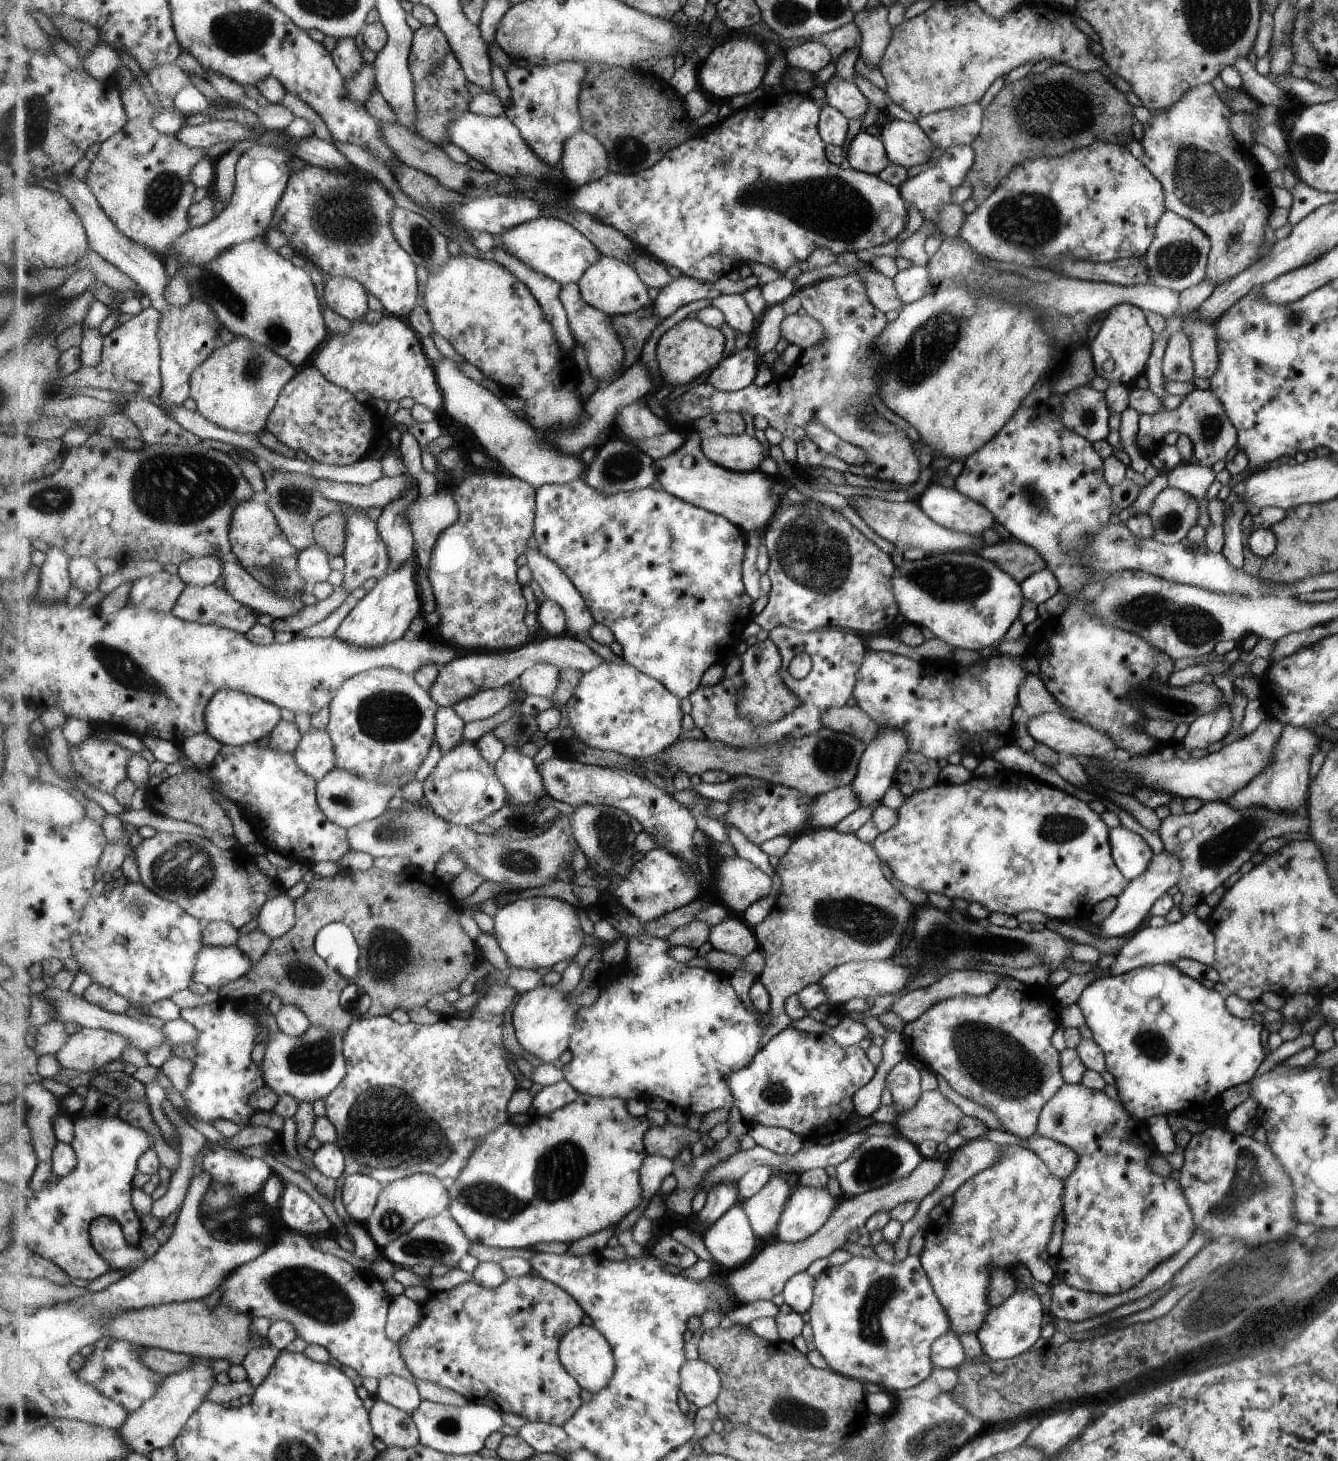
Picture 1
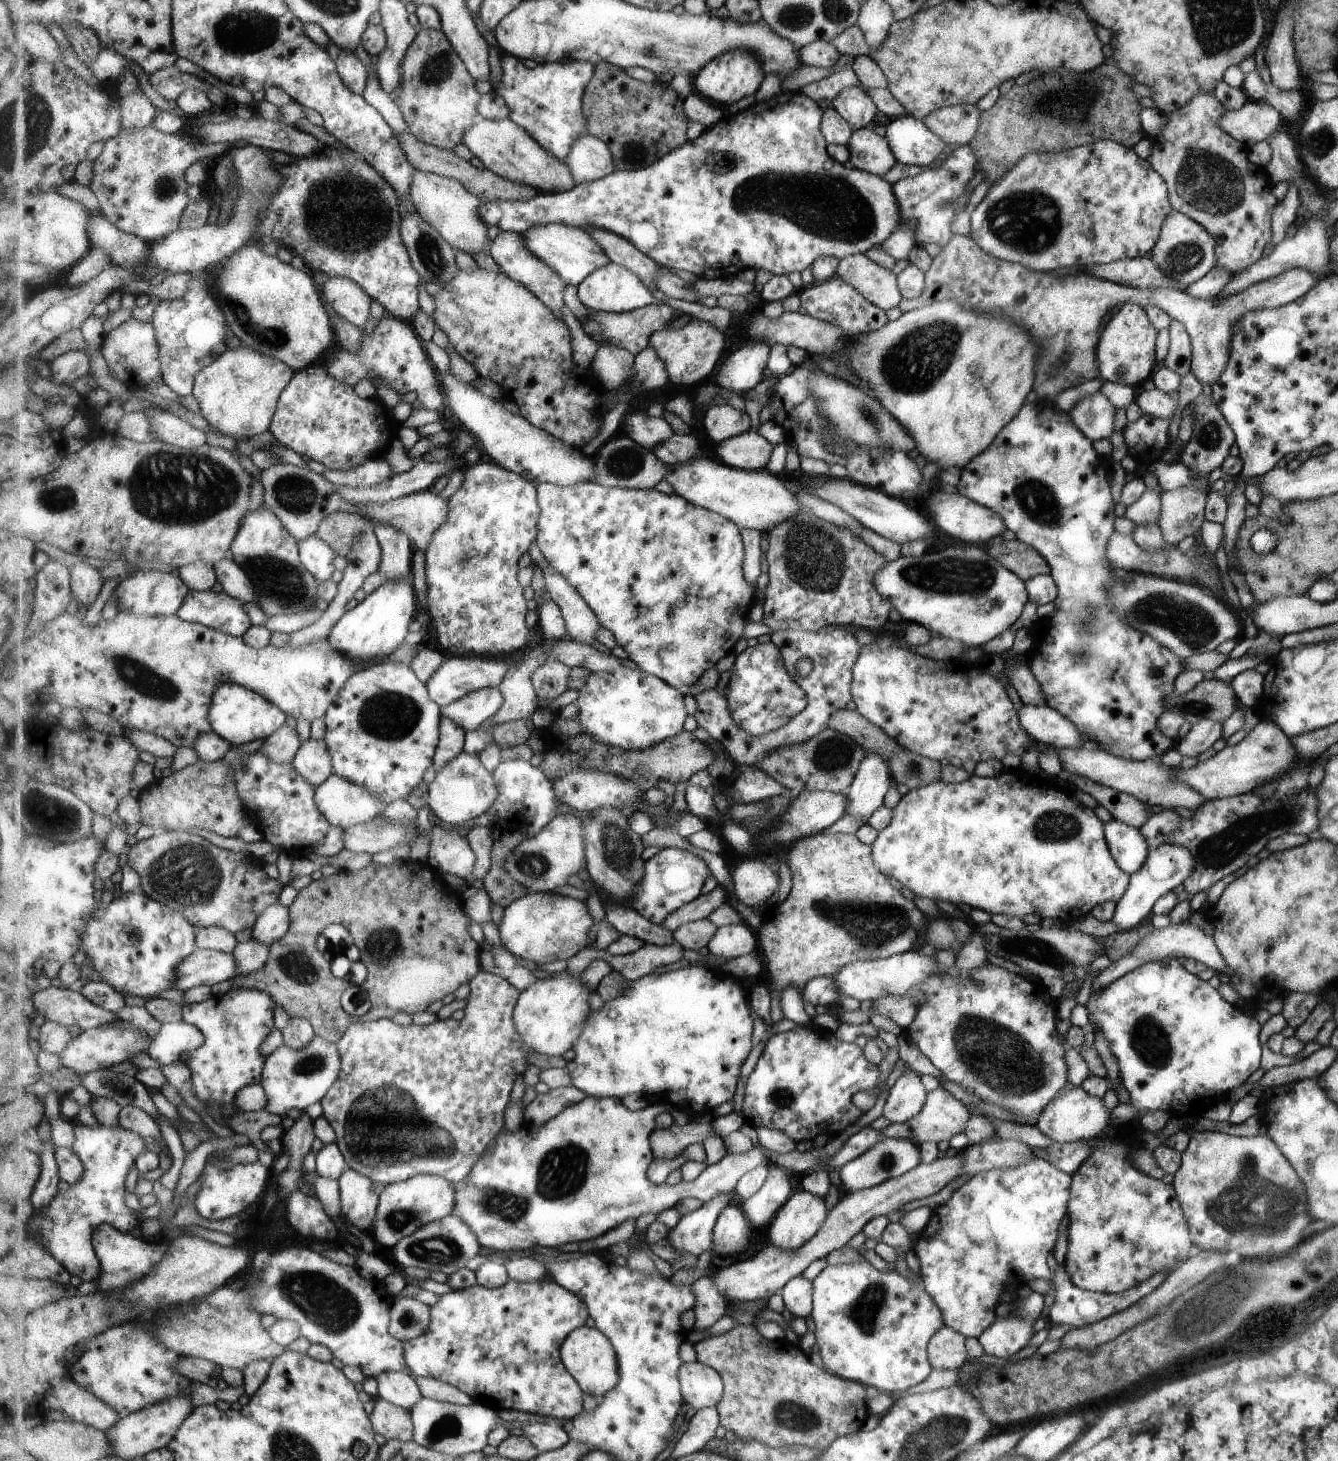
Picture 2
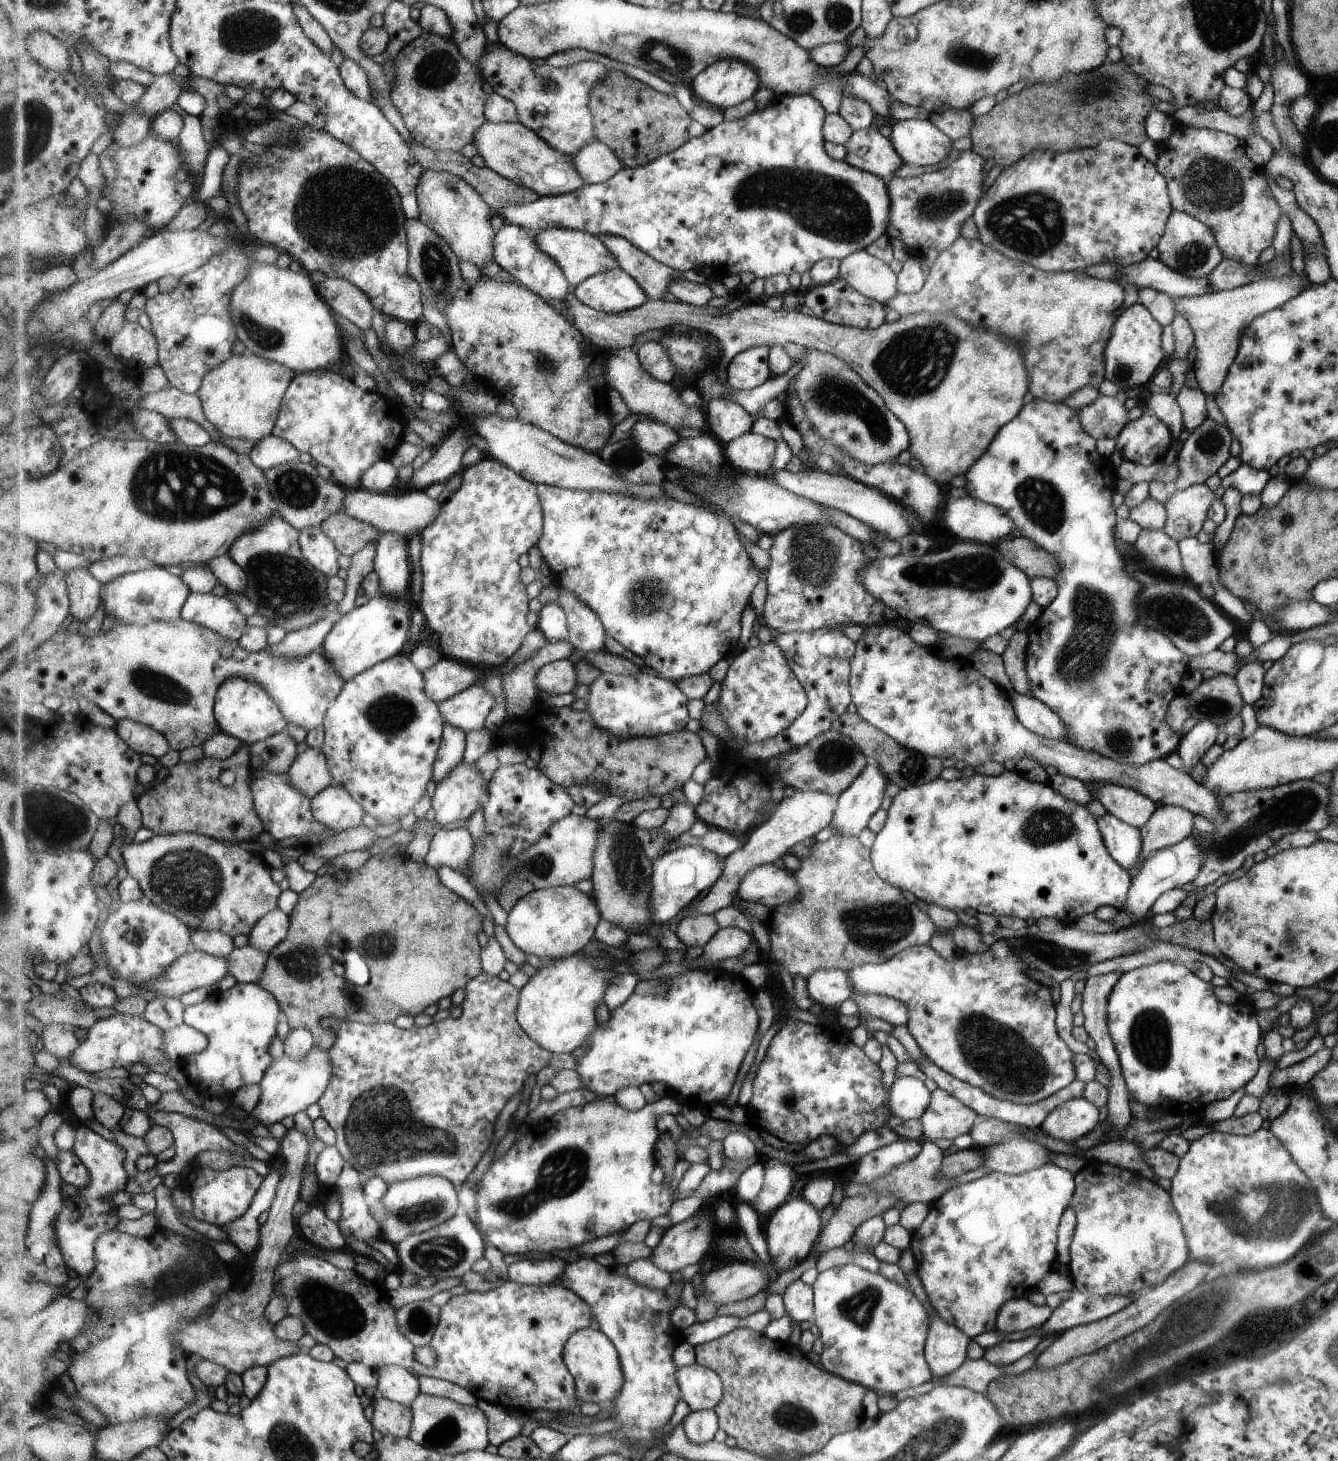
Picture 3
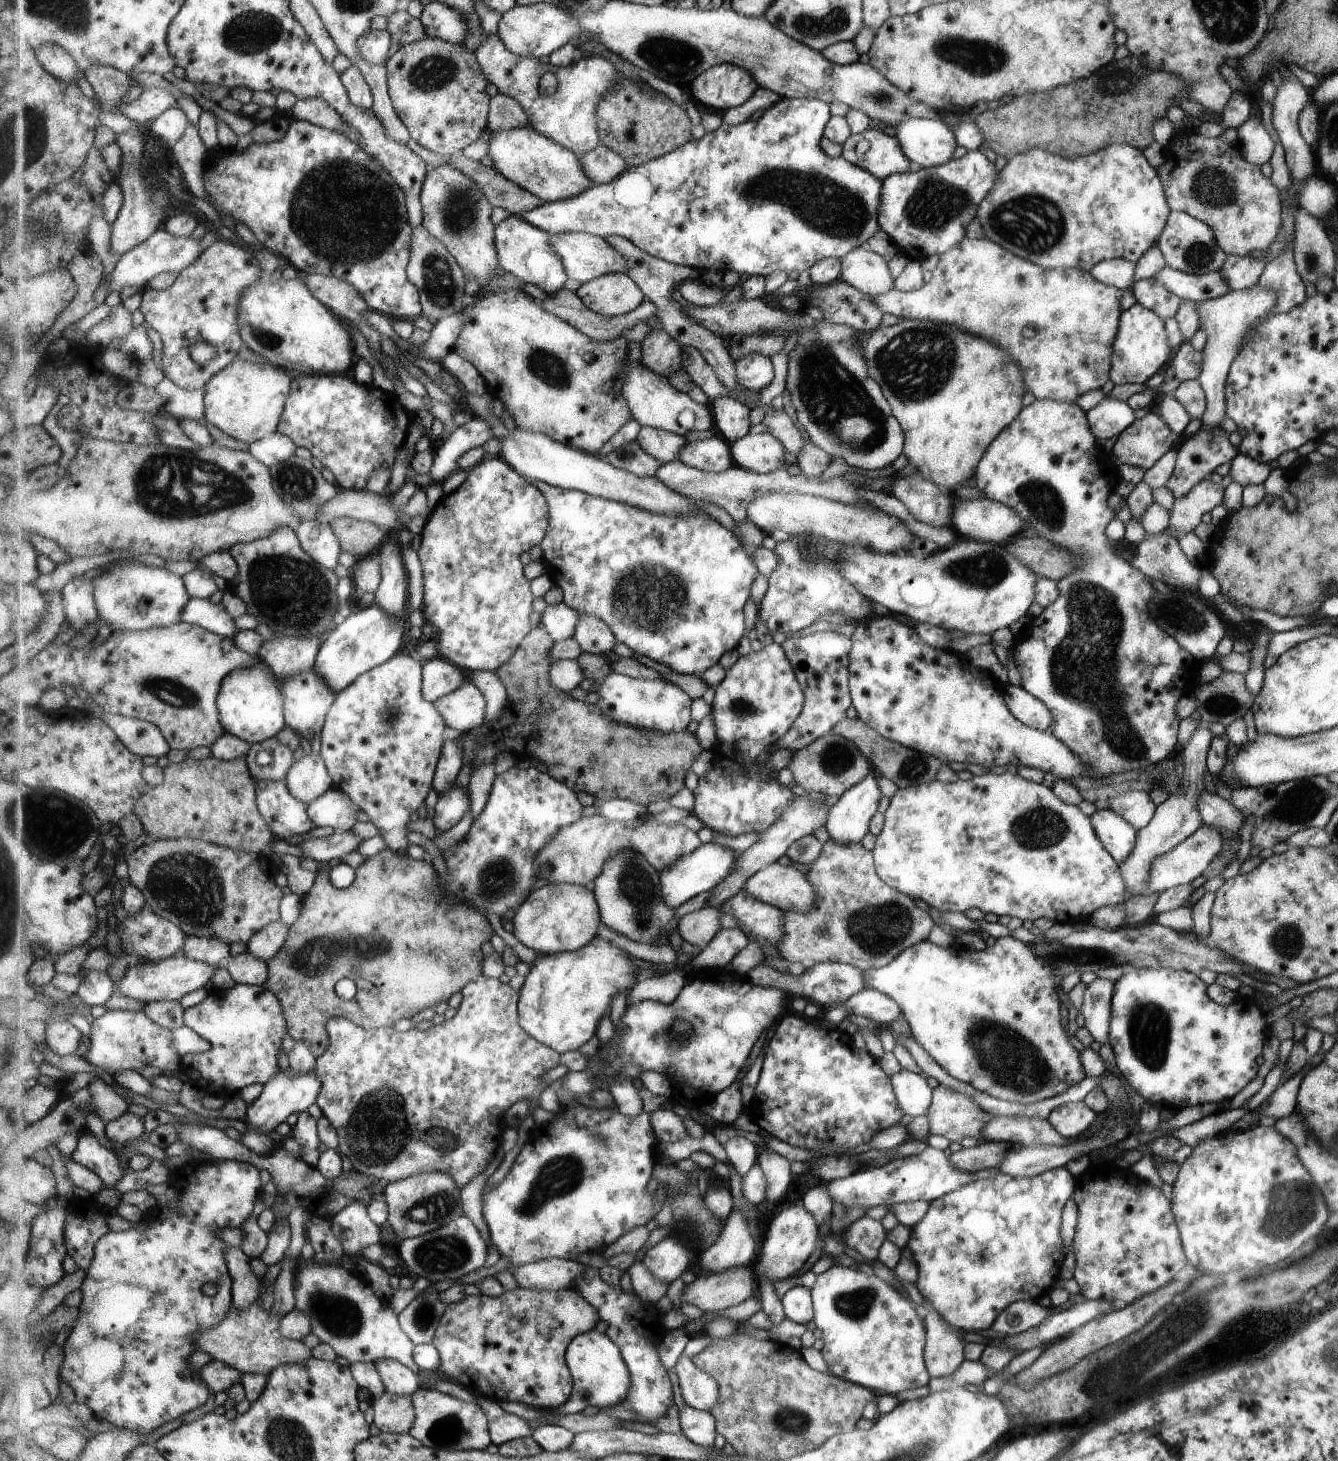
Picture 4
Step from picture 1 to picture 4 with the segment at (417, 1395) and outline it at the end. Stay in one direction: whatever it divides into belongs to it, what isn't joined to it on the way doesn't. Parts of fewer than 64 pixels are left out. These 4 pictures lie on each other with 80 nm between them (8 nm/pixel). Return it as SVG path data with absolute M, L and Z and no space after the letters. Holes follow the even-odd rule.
M383 1359L376 1365L386 1384L386 1392L412 1397L421 1388L419 1374L406 1364L395 1359Z

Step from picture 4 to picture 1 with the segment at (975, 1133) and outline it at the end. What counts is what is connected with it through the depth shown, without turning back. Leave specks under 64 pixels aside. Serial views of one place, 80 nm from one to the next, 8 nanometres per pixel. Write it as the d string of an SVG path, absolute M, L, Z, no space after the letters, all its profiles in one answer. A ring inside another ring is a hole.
M938 1089L923 1091L915 1106L902 1111L893 1126L899 1136L914 1145L932 1140L939 1144L957 1131L963 1118L961 1110L951 1103Z

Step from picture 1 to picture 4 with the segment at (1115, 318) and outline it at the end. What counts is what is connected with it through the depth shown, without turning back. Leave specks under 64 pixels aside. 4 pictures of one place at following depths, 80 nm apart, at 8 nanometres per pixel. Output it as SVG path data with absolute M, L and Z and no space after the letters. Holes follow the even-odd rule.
M1137 301L1122 312L1118 335L1111 347L1110 377L1113 384L1144 384L1147 378L1159 372L1159 368L1171 358L1171 348L1165 338L1165 326L1158 313L1145 308Z

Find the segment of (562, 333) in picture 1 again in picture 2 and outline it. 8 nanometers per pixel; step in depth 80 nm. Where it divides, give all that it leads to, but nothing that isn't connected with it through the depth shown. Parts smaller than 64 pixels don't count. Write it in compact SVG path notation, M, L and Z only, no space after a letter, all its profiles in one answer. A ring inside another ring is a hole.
M501 230L490 244L489 254L495 260L501 271L505 271L505 274L508 274L513 280L526 285L558 317L561 316L561 308L566 306L563 296L565 296L567 282L563 280L562 276L559 276L559 273L556 273L551 267L548 267L548 264L544 263L544 260L536 257L529 250L522 233Z

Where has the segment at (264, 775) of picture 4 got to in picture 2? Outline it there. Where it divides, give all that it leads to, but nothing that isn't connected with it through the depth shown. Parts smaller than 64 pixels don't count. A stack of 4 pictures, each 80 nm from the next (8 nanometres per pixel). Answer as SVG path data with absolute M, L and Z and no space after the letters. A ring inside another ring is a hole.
M283 725L263 741L260 752L268 755L271 760L292 763L300 748L299 734L293 728Z

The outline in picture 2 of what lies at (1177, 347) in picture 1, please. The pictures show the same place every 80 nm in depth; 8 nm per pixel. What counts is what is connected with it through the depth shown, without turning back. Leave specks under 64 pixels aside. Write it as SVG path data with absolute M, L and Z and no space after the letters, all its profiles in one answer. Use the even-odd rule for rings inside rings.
M1170 320L1168 329L1169 346L1165 359L1160 365L1176 372L1180 377L1190 370L1193 359L1193 349L1190 345L1190 335L1181 322Z

